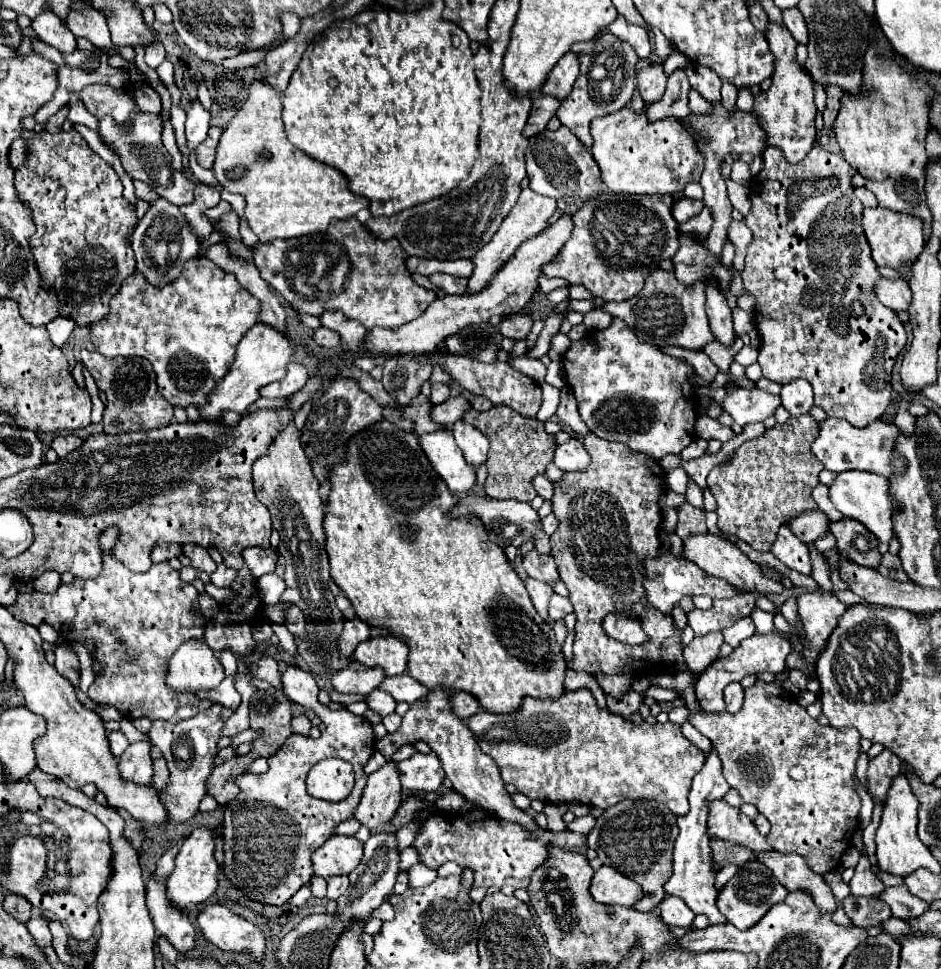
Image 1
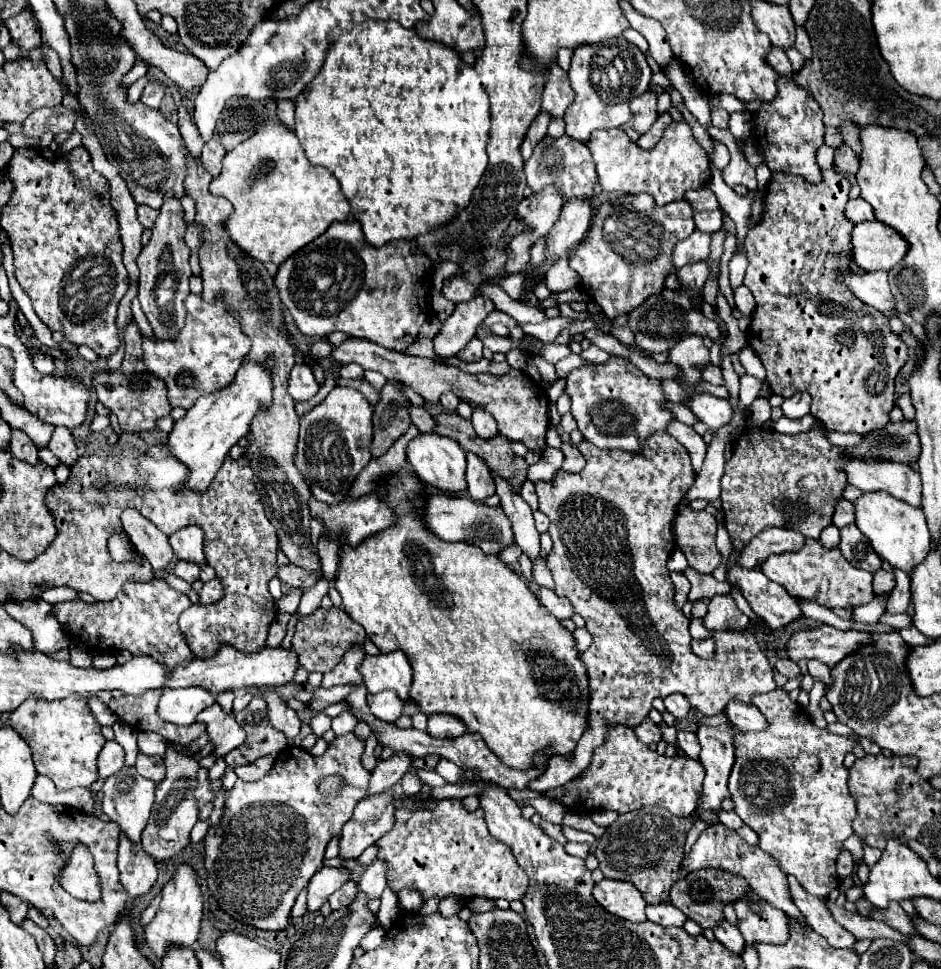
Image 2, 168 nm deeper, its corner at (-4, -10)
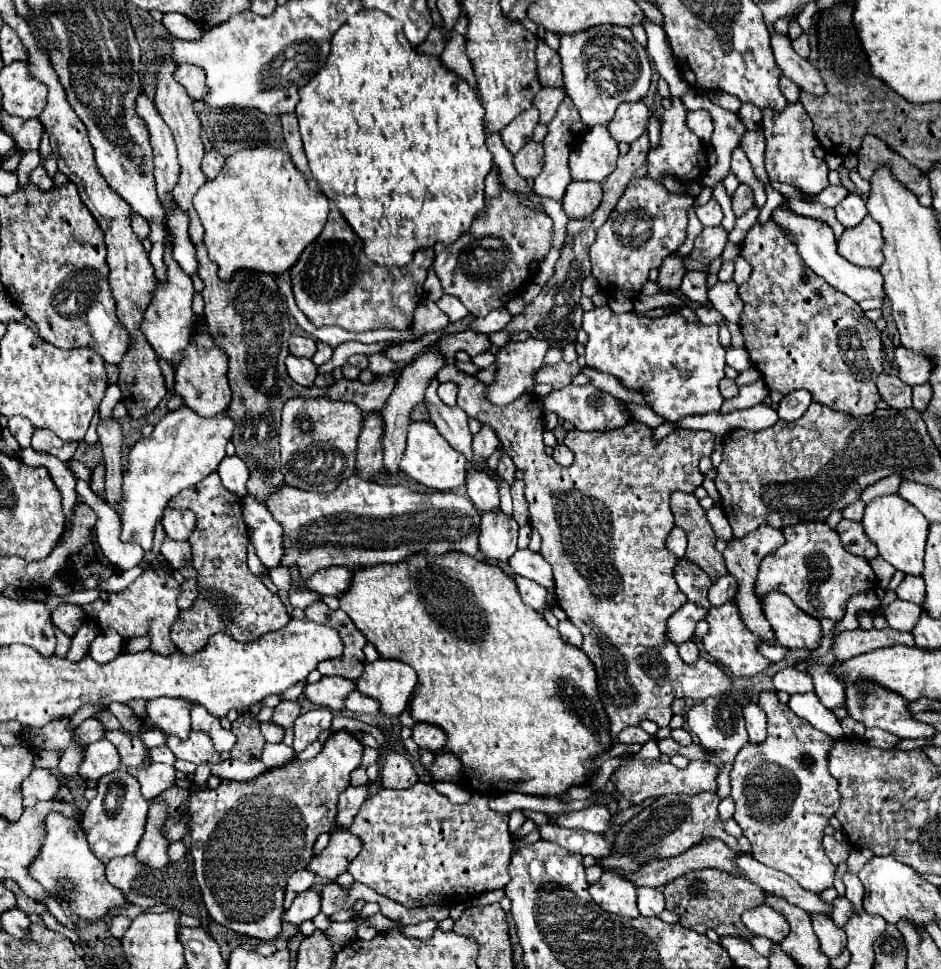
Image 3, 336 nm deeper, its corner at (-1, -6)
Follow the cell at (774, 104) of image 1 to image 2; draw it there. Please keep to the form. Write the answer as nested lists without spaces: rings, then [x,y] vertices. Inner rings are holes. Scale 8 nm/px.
[[[779,78],[777,90],[779,92],[775,100],[761,104],[761,108],[755,112],[755,138],[765,152],[765,164],[771,172],[803,176],[807,182],[817,184],[823,178],[821,168],[815,160],[815,152],[823,144],[825,136],[823,112],[811,94],[799,88],[791,78]]]

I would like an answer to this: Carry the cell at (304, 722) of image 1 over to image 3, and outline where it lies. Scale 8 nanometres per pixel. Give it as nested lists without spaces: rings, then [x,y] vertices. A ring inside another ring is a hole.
[[[264,722],[264,724],[260,724],[260,728],[262,728],[266,742],[282,742],[284,732],[286,732],[282,726],[278,726],[274,722]]]

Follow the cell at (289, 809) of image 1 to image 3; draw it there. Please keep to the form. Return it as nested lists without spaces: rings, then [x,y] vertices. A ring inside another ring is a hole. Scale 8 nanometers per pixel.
[[[336,732],[326,740],[324,750],[312,760],[292,758],[284,766],[266,770],[254,780],[224,780],[218,788],[198,790],[190,796],[190,854],[196,870],[196,882],[212,920],[236,934],[246,934],[262,940],[274,940],[280,934],[284,914],[282,902],[288,878],[296,870],[310,864],[316,838],[322,832],[330,832],[332,828],[336,828],[338,796],[350,786],[350,772],[360,766],[362,750],[362,744],[352,734]]]

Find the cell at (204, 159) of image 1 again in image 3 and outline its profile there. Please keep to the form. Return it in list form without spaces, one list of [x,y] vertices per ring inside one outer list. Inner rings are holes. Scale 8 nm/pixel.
[[[212,148],[212,150],[206,152],[206,156],[204,156],[204,160],[202,160],[202,172],[206,174],[208,180],[212,180],[212,178],[216,178],[218,172],[222,170],[222,164],[224,164],[224,156]]]

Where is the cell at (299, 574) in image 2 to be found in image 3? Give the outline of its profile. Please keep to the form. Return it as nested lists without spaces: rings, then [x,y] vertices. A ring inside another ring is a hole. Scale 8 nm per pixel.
[[[340,566],[322,568],[316,574],[308,576],[306,588],[318,592],[320,596],[324,596],[324,594],[340,596],[340,592],[344,592],[348,588],[350,578],[352,578],[352,572],[348,568],[340,568]]]

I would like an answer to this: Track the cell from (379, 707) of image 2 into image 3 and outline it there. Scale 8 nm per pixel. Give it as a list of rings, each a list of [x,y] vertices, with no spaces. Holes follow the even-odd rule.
[[[354,690],[352,696],[348,696],[346,700],[346,708],[352,710],[352,712],[358,712],[358,714],[374,714],[380,710],[380,702],[364,696],[362,692]]]

